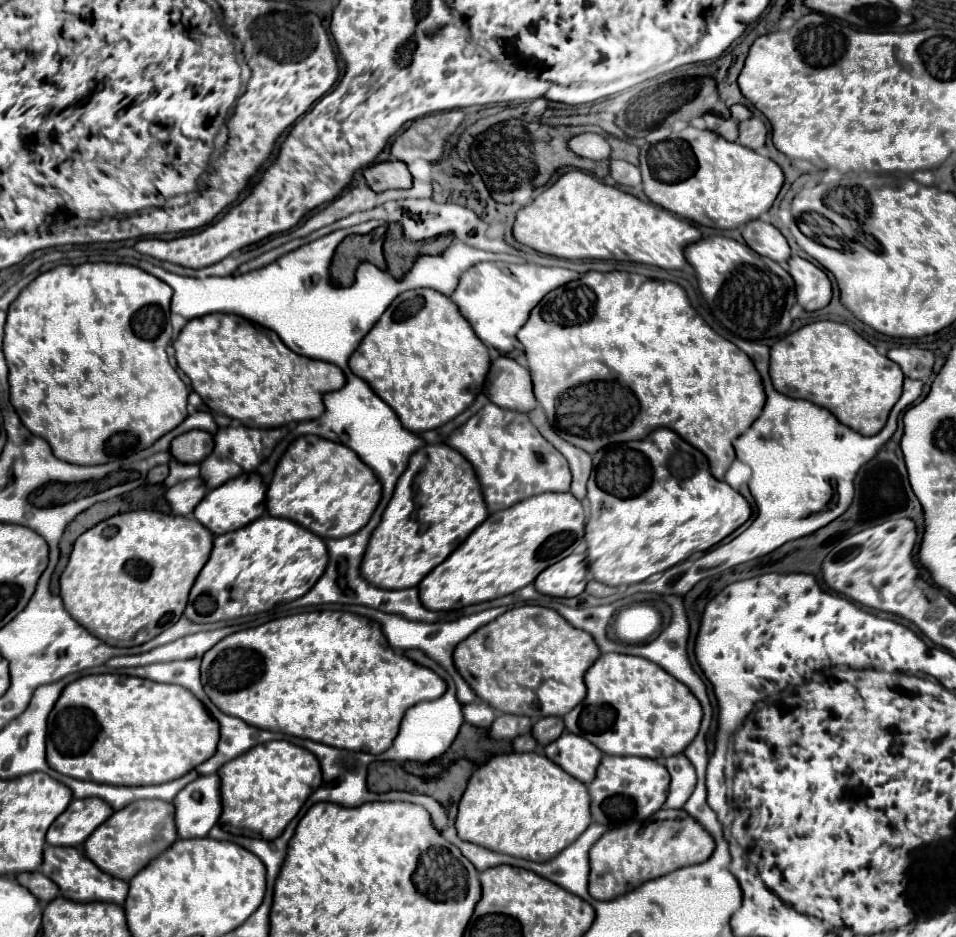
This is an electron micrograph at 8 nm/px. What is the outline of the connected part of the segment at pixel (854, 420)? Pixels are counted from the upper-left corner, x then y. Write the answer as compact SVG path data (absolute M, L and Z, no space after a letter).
M815 322L779 338L771 346L773 386L791 398L811 400L863 436L877 434L903 390L901 368L881 356L853 328L841 322Z

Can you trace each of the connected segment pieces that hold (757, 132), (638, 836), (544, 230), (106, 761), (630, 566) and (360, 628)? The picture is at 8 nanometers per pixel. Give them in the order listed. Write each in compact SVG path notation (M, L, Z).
M751 118L745 120L743 124L739 124L739 144L751 148L751 150L759 150L765 146L765 138L767 138L767 128L763 124L763 120L759 118Z
M661 808L639 824L627 824L627 828L611 828L591 848L591 874L589 892L597 900L613 900L637 886L669 874L677 868L705 862L715 850L713 836L691 818L685 810Z
M581 170L565 172L553 186L541 192L531 206L519 210L513 236L523 246L565 260L621 260L659 266L665 270L681 270L687 264L685 248L701 240L701 232L691 222L667 212L665 208L659 208L657 204L643 202L617 186L603 184L595 176Z
M97 674L97 676L83 676L75 682L71 682L61 698L57 700L51 716L49 716L49 740L47 740L47 762L55 772L61 772L71 778L79 780L91 780L101 784L115 784L115 786L143 786L143 784L163 784L167 780L175 780L179 776L185 776L203 760L209 760L209 756L215 754L215 744L219 742L219 722L205 710L201 700L191 696L185 688L179 688L177 684L159 684L151 680L139 680L125 674Z
M657 428L645 440L629 442L627 446L649 458L653 476L651 484L631 498L607 494L591 476L587 486L591 512L585 540L589 546L587 564L595 580L607 586L645 582L691 554L719 544L749 518L751 510L747 500L727 482L713 478L703 452L683 442L671 428Z
M333 610L277 618L223 638L211 652L205 652L201 682L221 712L239 716L251 726L369 754L383 754L391 748L407 708L423 700L435 700L447 690L447 682L431 668L395 652L383 640L375 620Z

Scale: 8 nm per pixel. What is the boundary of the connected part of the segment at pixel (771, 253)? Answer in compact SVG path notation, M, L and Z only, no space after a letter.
M751 220L743 228L743 238L749 248L753 248L759 256L771 258L775 262L789 260L791 248L785 240L785 236L769 222L763 220Z

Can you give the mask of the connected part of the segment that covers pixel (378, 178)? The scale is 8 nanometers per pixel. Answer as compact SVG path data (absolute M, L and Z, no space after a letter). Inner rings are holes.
M387 160L367 166L363 170L363 176L369 188L375 188L375 192L383 192L387 188L409 188L413 184L413 176L407 164L401 160Z

